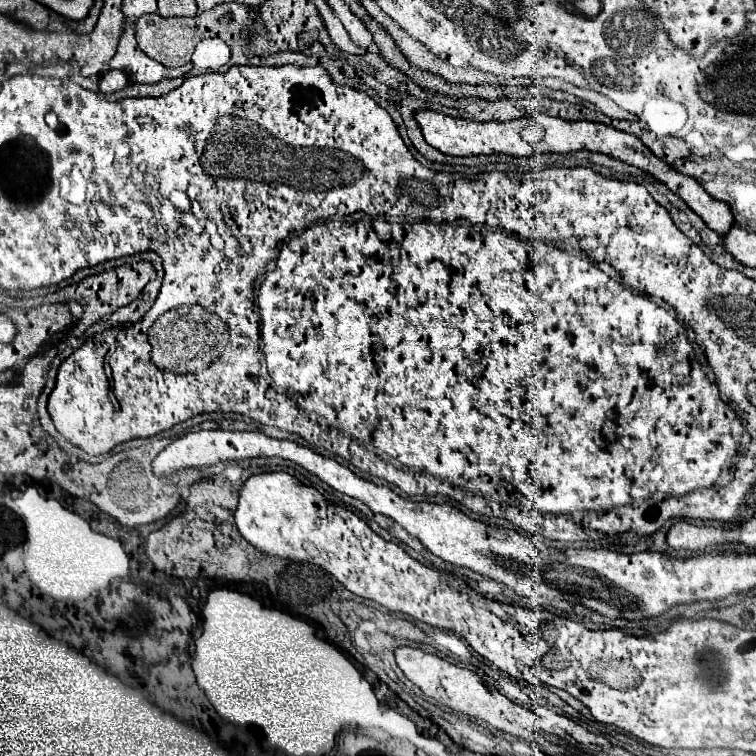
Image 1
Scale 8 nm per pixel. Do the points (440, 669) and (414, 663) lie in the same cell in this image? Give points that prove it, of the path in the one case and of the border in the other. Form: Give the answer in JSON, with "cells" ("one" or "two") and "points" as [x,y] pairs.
{"cells":"one","points":[[427,665]]}

